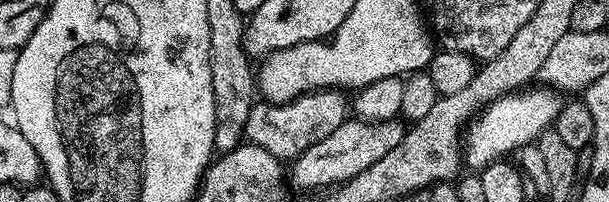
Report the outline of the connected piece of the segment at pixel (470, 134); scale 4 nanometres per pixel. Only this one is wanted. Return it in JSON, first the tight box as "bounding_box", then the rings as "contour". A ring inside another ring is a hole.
{"bounding_box":[462,86,562,169],"contour":[[[529,86],[527,89],[513,91],[489,103],[469,122],[462,139],[462,159],[469,168],[483,169],[489,163],[503,160],[511,153],[519,152],[530,137],[545,130],[555,120],[556,112],[562,106],[562,99],[551,87]],[[539,89],[541,91],[539,91]]]}

